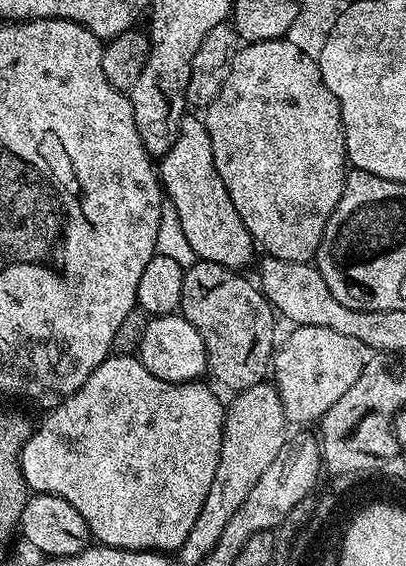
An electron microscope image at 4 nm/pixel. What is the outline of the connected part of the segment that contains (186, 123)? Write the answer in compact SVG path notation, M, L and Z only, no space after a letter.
M183 116L173 147L169 147L167 154L158 162L157 172L163 192L169 204L177 207L177 219L181 219L185 239L189 247L193 247L198 260L221 263L221 267L229 267L236 271L246 270L246 265L251 260L252 262L256 260L257 246L249 235L245 223L241 223L241 215L237 215L237 207L233 207L233 199L229 199L229 191L225 191L225 183L221 183L221 175L217 175L217 167L213 163L213 143L209 143L206 120L199 118L198 121L191 116Z

